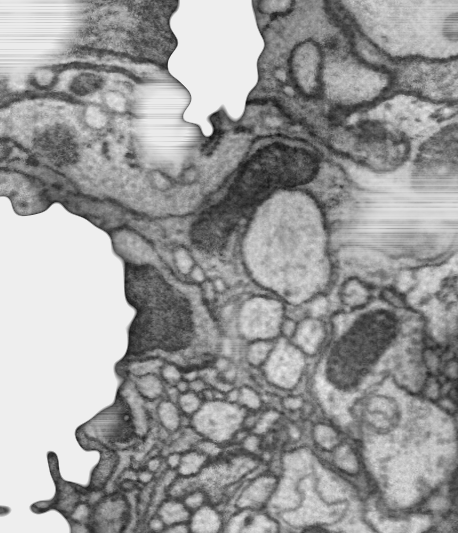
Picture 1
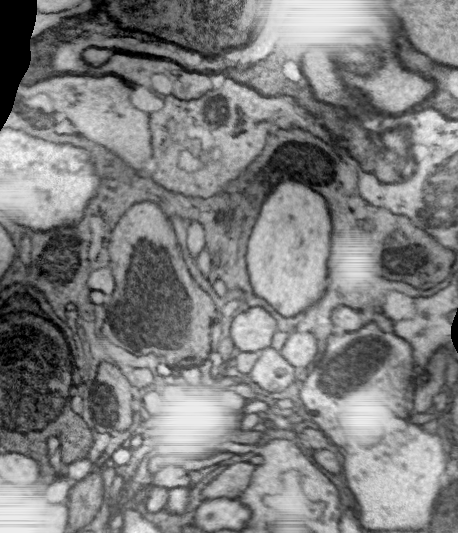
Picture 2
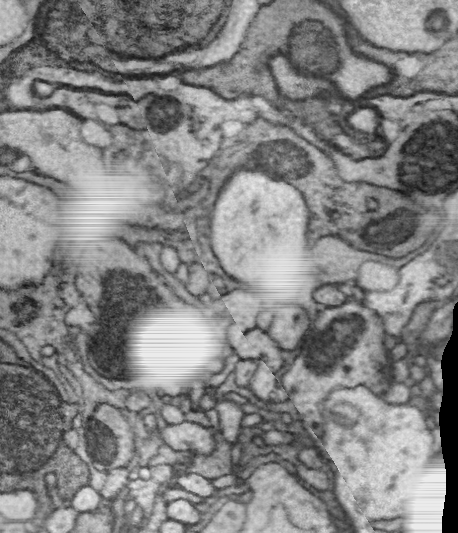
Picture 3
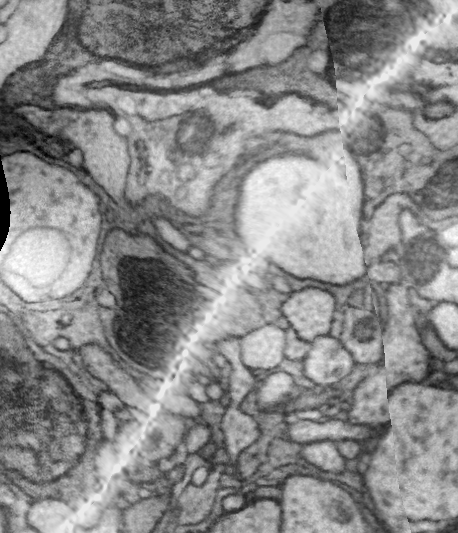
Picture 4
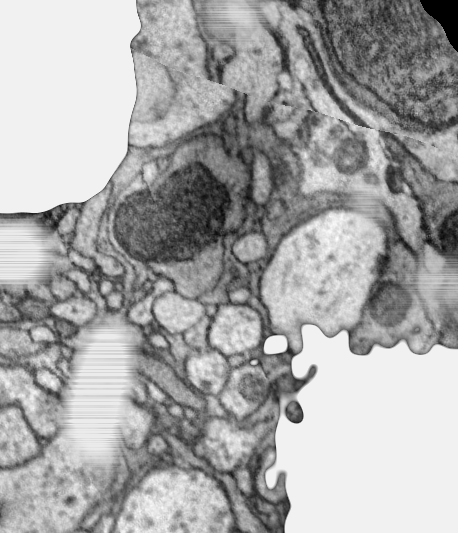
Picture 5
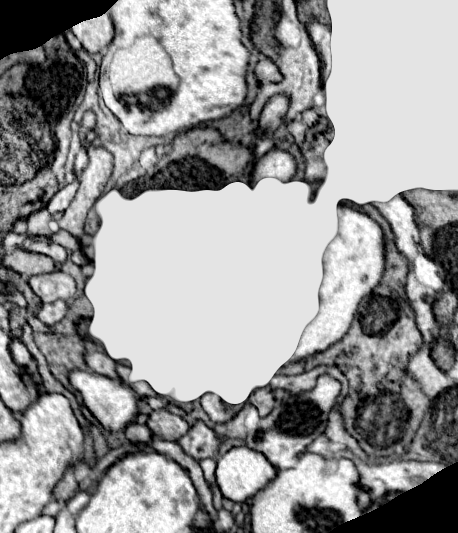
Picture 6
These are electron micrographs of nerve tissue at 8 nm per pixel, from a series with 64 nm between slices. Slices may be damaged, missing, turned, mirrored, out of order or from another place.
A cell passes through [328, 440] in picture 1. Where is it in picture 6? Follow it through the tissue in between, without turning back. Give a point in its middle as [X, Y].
[136, 433]

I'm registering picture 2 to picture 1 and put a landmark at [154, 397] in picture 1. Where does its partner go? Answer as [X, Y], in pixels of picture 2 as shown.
[141, 388]

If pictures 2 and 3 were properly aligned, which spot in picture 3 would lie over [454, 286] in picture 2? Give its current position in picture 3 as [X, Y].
[433, 254]

